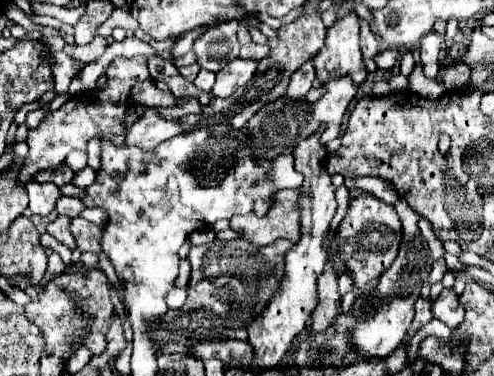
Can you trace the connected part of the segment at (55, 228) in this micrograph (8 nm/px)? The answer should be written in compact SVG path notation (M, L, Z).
M59 216L59 218L53 220L51 224L47 224L47 232L49 232L53 238L57 238L61 244L65 244L69 250L75 250L75 248L77 248L77 240L75 240L75 236L71 234L69 226L71 226L71 218Z

